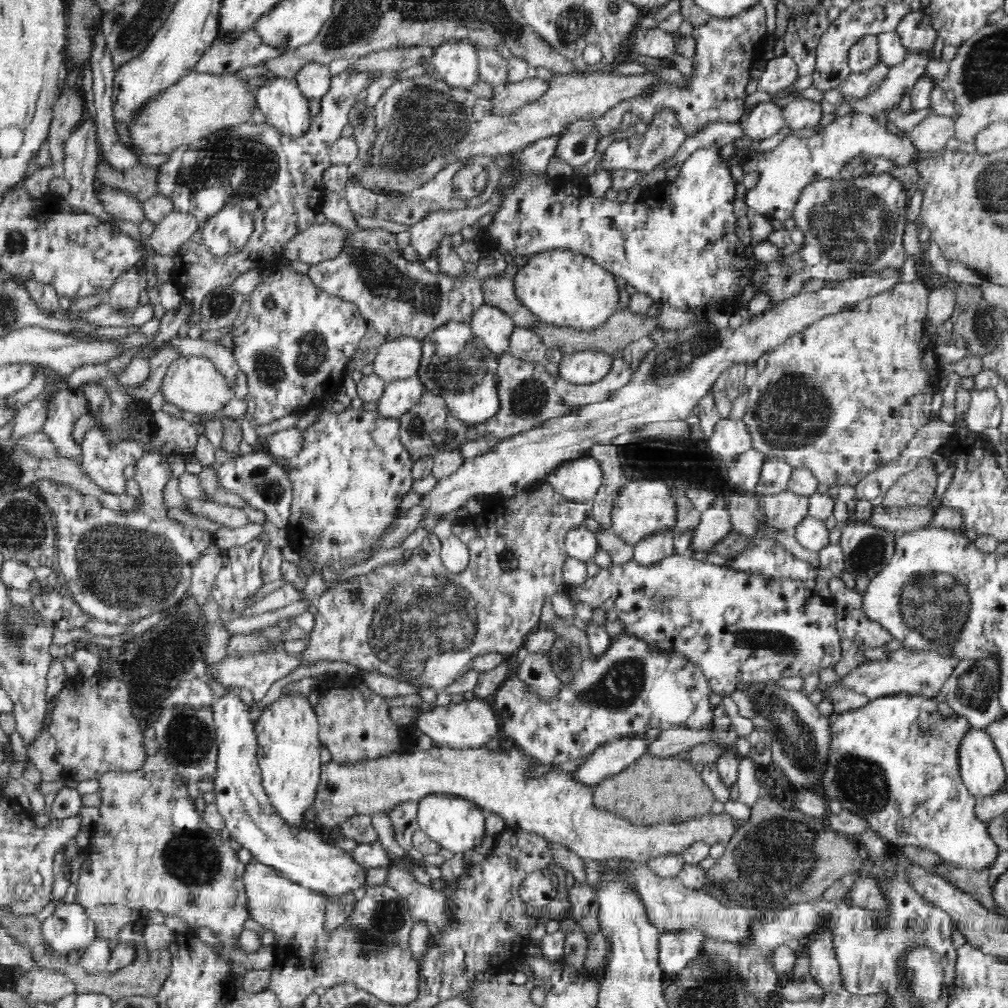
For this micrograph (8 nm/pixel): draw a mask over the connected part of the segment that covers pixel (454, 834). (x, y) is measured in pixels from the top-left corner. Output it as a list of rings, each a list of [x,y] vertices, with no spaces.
[[[428,795],[418,804],[420,829],[441,848],[455,852],[468,852],[482,842],[486,836],[486,812],[469,800],[452,795]]]

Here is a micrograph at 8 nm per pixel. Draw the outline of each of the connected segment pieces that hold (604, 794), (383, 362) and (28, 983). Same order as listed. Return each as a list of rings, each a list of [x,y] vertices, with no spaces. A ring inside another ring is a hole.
[[[642,756],[626,770],[605,778],[594,786],[594,803],[634,823],[686,823],[710,815],[714,804],[712,789],[704,783],[695,765],[682,756],[668,758]]]
[[[402,336],[380,346],[373,361],[374,372],[386,382],[416,375],[423,356],[423,340]]]
[[[34,960],[34,968],[17,978],[15,990],[30,1004],[35,1002],[51,1004],[62,996],[74,994],[76,985],[66,974],[58,974],[58,970],[40,969]]]

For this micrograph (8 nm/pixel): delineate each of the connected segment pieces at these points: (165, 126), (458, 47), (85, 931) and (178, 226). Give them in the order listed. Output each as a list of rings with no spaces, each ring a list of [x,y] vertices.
[[[228,71],[220,74],[214,73],[190,73],[189,75],[184,76],[184,78],[178,80],[173,87],[166,88],[164,92],[162,92],[161,96],[158,96],[157,99],[150,100],[150,104],[148,107],[145,107],[140,114],[138,114],[137,119],[134,120],[132,124],[128,124],[128,136],[130,136],[130,146],[136,153],[148,153],[148,154],[167,154],[170,155],[174,150],[178,147],[182,147],[188,144],[196,143],[200,141],[202,138],[206,138],[214,132],[218,132],[224,130],[224,128],[233,128],[240,127],[242,124],[247,123],[251,120],[252,114],[254,114],[254,110],[258,109],[258,101],[256,93],[252,90],[252,86],[250,86],[250,82],[246,80],[246,78],[240,78],[238,76],[237,71]]]
[[[456,39],[435,49],[430,62],[441,80],[453,89],[472,90],[480,76],[475,46],[468,39]]]
[[[74,902],[57,905],[50,915],[42,922],[42,935],[46,945],[57,949],[59,953],[69,953],[71,949],[83,951],[96,937],[96,923],[85,911],[85,908]]]
[[[172,212],[167,216],[164,216],[162,220],[156,225],[152,234],[148,236],[149,247],[152,252],[160,256],[171,256],[180,249],[180,246],[186,241],[189,240],[198,230],[199,221],[197,218],[197,213],[191,212]]]

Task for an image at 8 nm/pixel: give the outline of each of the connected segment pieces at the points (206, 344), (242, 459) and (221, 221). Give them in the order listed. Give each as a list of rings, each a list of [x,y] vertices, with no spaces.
[[[174,336],[168,344],[172,344],[174,348],[177,348],[182,357],[193,355],[209,358],[215,364],[215,367],[224,373],[232,388],[236,386],[239,366],[233,350],[228,348],[220,338],[216,338],[216,340],[204,340],[204,338],[193,340],[189,337]]]
[[[251,452],[248,455],[238,455],[220,464],[217,471],[222,487],[236,496],[254,510],[266,514],[266,518],[279,528],[286,528],[289,519],[292,500],[292,484],[284,468],[285,462],[268,454]]]
[[[228,204],[203,224],[202,239],[214,256],[234,256],[243,252],[253,232],[250,213]]]

